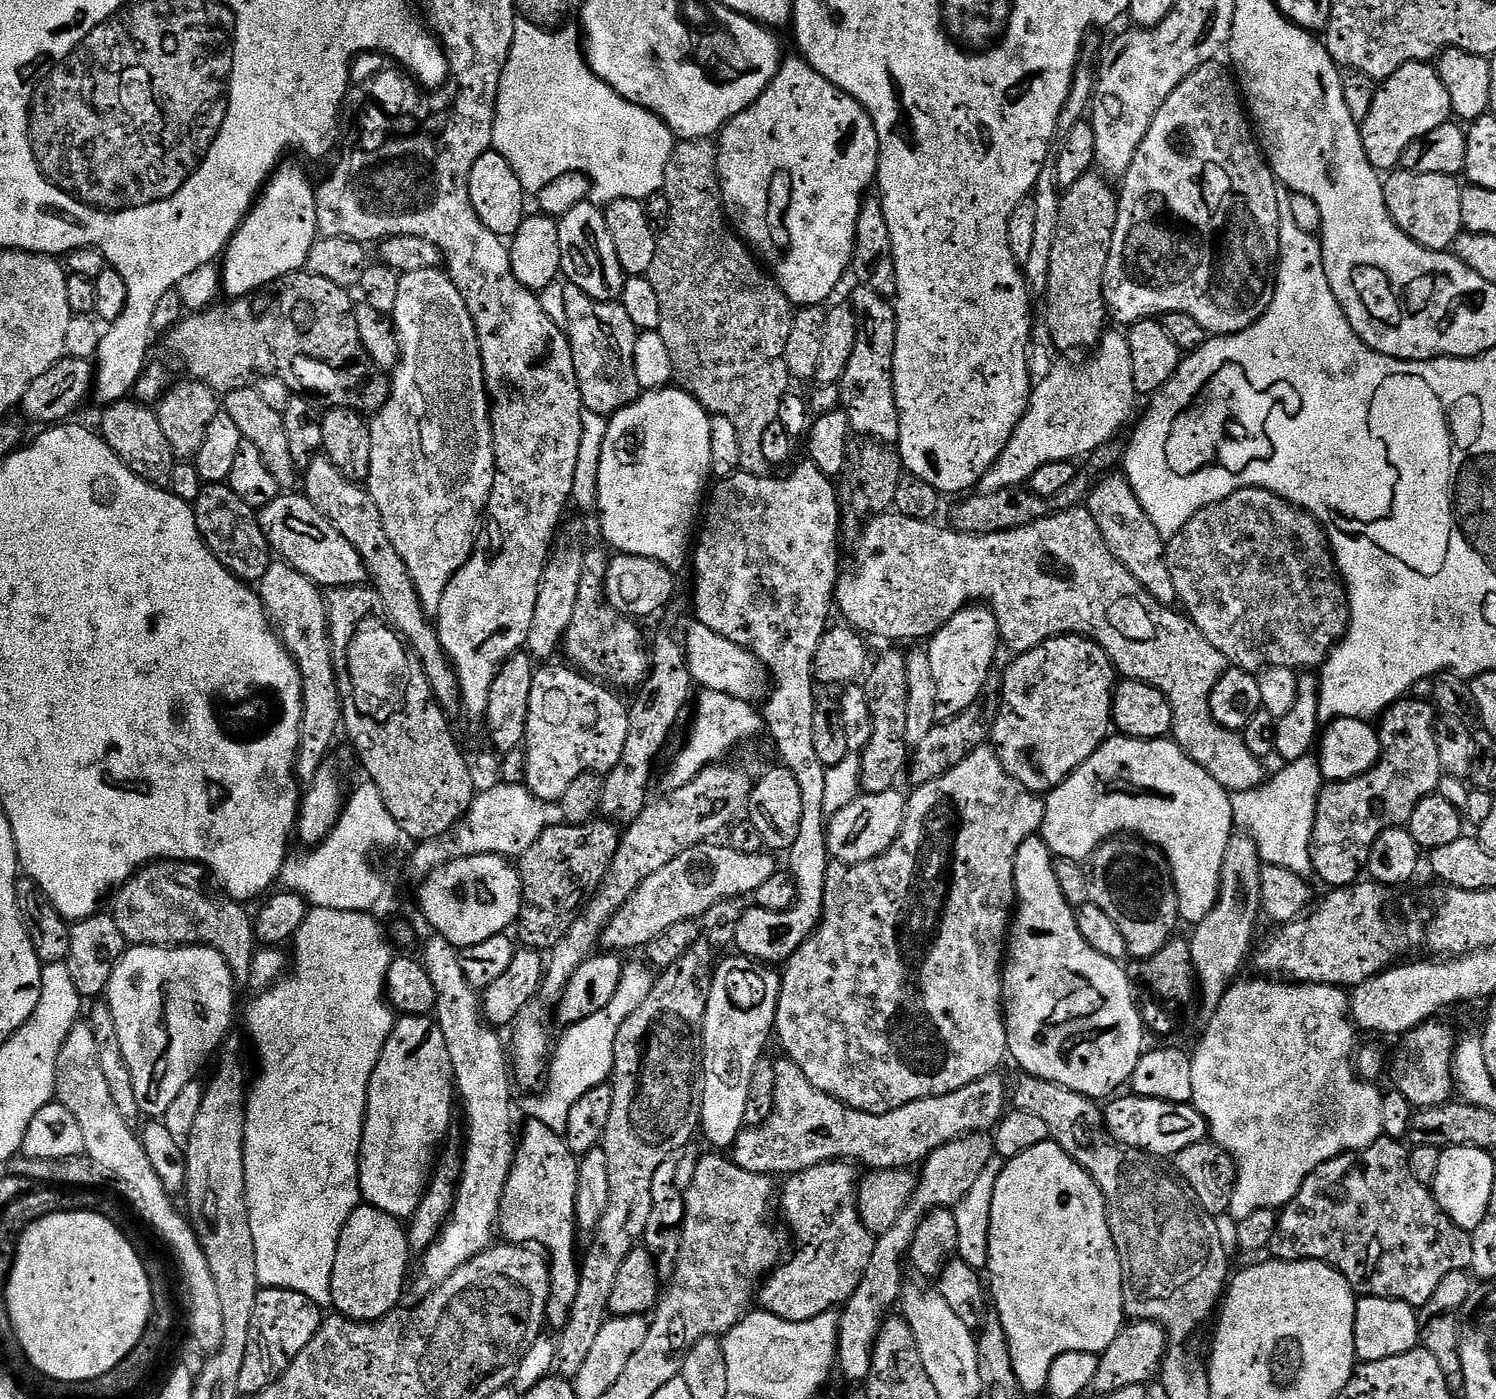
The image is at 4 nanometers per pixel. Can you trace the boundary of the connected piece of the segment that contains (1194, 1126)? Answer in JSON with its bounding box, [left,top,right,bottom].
[1103,1095,1209,1158]

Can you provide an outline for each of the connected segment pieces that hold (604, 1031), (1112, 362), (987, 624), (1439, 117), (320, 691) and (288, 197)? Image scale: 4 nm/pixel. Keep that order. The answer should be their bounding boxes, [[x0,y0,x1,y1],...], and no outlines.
[[522,998,633,1137],[979,330,1134,493],[926,606,998,717],[1359,62,1451,170],[258,562,342,785],[222,163,317,298]]

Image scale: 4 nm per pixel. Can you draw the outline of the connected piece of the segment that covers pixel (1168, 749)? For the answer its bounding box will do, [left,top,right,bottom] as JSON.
[1042,734,1234,926]

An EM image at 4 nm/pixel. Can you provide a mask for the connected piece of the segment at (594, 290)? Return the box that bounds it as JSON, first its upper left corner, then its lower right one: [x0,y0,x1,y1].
[558,202,626,302]

